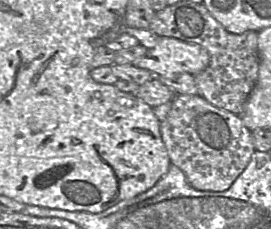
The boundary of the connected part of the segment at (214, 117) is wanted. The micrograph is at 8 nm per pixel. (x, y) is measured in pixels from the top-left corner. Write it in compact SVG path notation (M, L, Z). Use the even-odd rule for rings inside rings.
M177 94L166 118L160 122L160 133L172 165L180 168L189 184L199 191L227 190L245 170L255 151L252 132L242 123L241 117L218 108L199 94Z

